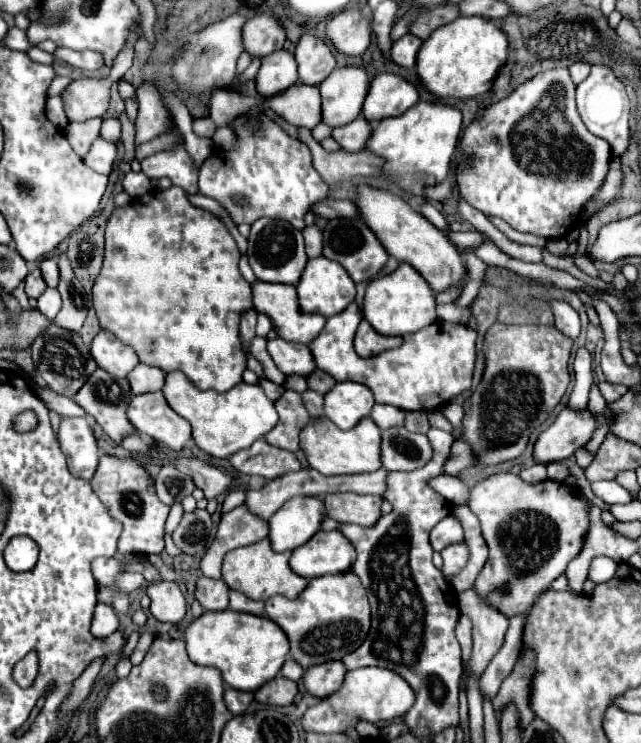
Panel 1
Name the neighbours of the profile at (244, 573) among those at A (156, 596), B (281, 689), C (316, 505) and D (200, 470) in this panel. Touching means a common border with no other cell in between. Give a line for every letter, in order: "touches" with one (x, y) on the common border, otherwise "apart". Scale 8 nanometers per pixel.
A: apart
B: apart
C: touches (274, 550)
D: apart

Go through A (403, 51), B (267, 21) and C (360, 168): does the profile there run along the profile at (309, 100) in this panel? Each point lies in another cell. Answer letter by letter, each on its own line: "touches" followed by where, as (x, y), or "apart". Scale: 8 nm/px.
A: apart
B: apart
C: touches (304, 127)

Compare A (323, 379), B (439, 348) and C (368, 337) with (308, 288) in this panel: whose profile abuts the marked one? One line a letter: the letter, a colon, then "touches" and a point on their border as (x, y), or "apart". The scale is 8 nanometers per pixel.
A: apart
B: touches (340, 311)
C: apart

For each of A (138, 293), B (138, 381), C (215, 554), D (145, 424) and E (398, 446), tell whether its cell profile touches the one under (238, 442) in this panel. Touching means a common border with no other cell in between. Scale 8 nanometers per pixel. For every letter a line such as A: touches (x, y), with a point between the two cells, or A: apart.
A: touches (198, 387)
B: touches (164, 381)
C: apart
D: touches (178, 414)
E: apart

